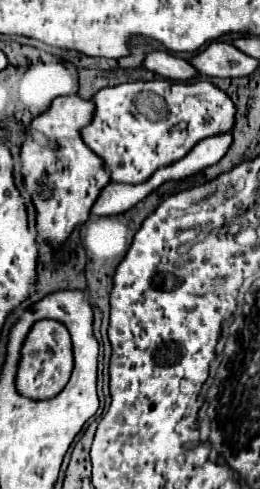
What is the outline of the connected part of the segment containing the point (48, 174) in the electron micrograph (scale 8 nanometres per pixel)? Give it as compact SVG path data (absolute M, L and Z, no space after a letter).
M58 97L46 113L30 123L30 135L22 145L26 189L36 197L36 229L54 245L64 243L72 229L88 219L98 193L110 183L110 171L104 161L100 161L96 153L90 153L82 141L82 129L92 121L94 109L94 103L82 97Z

